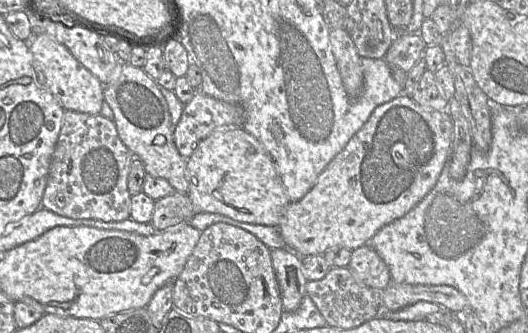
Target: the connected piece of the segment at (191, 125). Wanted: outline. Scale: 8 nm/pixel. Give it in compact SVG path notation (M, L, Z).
M197 93L184 104L173 138L179 154L188 159L197 145L217 129L243 127L244 110L233 104Z

